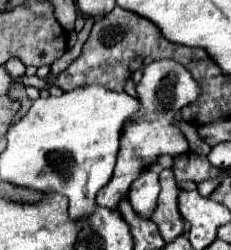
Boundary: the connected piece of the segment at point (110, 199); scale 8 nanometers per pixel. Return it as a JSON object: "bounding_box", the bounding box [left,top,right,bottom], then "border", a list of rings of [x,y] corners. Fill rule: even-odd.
{"bounding_box":[96,59,200,211],"border":[[[160,59],[142,67],[142,79],[136,83],[136,99],[140,101],[140,111],[134,113],[122,127],[120,157],[112,181],[108,181],[108,185],[96,197],[96,203],[100,207],[116,211],[118,203],[122,199],[128,199],[132,181],[138,179],[146,169],[150,169],[160,155],[176,157],[188,153],[188,141],[176,127],[176,115],[182,107],[194,103],[200,93],[200,85],[194,81],[190,71],[174,59]]]}

